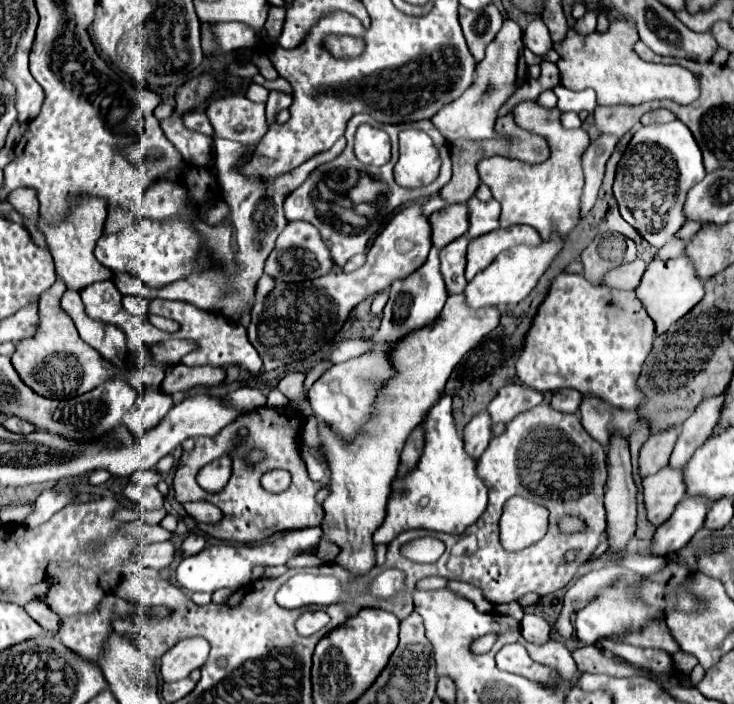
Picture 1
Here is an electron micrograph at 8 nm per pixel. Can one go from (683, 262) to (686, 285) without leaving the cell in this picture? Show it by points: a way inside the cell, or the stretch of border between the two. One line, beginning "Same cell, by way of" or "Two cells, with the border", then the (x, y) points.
Same cell, by way of (685, 274)

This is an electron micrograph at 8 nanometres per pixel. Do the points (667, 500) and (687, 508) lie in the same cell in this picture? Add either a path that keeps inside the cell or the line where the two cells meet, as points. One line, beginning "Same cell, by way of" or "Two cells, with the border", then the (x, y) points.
Two cells, with the border (658, 527), (672, 516), (678, 503), (686, 496)

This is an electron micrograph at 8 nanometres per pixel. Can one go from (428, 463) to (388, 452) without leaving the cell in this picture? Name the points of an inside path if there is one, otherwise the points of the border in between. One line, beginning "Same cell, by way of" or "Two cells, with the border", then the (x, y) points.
Two cells, with the border (376, 532), (384, 522), (386, 516), (386, 505), (388, 502), (388, 497), (391, 493), (392, 481), (395, 479), (395, 476), (397, 476)

